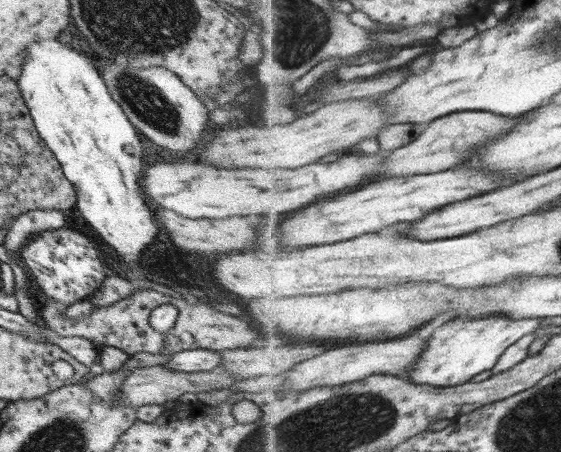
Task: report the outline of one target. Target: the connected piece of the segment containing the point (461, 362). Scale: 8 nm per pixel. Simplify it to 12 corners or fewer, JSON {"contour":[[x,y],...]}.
{"contour":[[491,314],[435,329],[408,380],[453,387],[492,370],[542,320]]}

